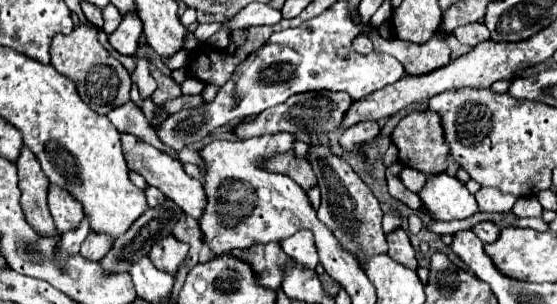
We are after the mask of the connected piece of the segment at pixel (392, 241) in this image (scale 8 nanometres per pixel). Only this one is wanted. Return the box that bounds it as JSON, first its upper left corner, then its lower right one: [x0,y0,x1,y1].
[386,230,418,270]

